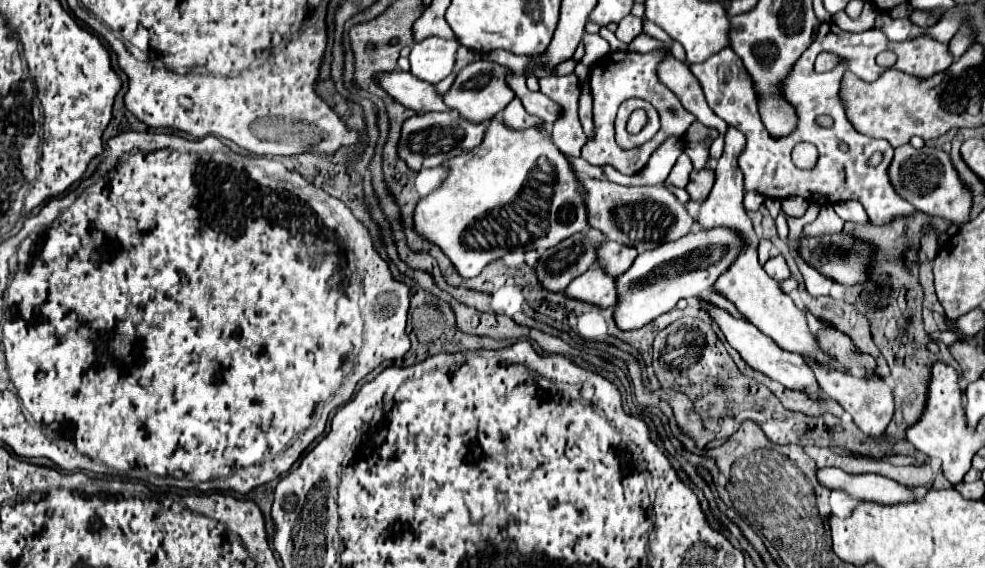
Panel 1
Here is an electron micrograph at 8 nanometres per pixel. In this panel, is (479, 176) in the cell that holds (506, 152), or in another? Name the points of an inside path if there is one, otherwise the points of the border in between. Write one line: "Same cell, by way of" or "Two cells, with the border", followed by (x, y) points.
Same cell, by way of (488, 159)

